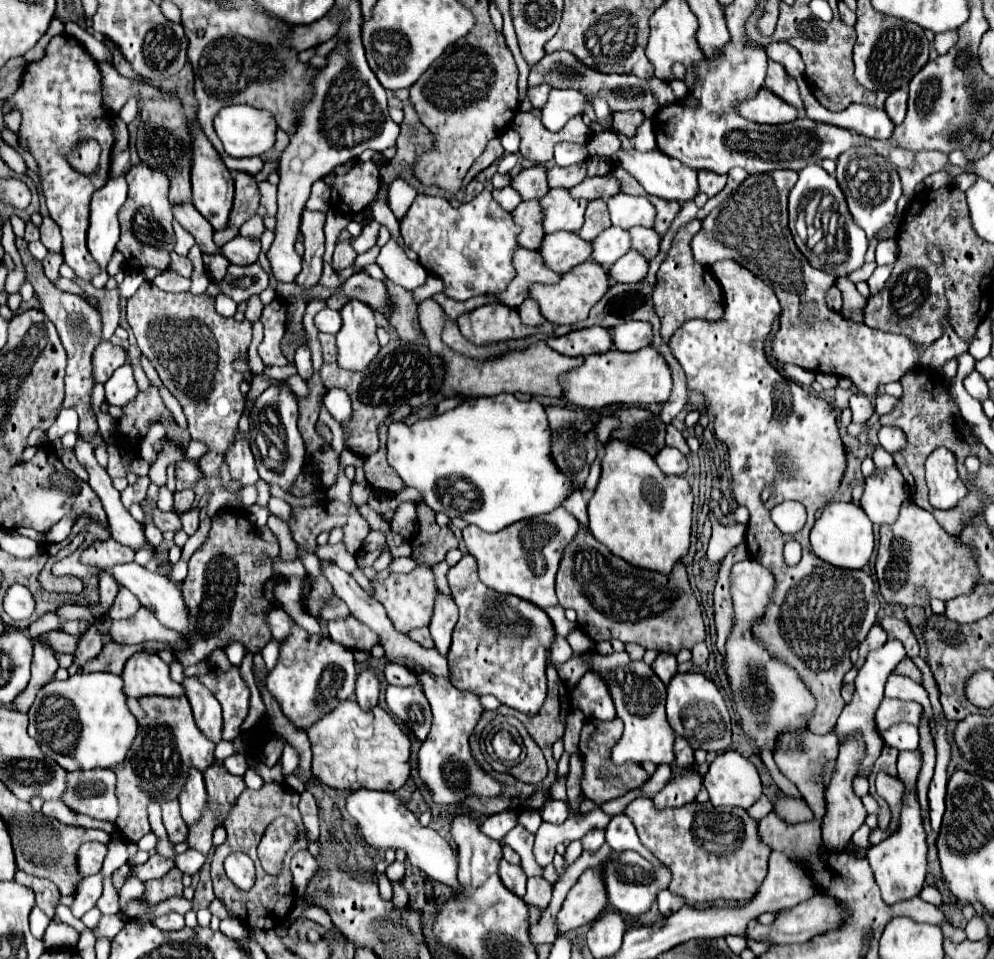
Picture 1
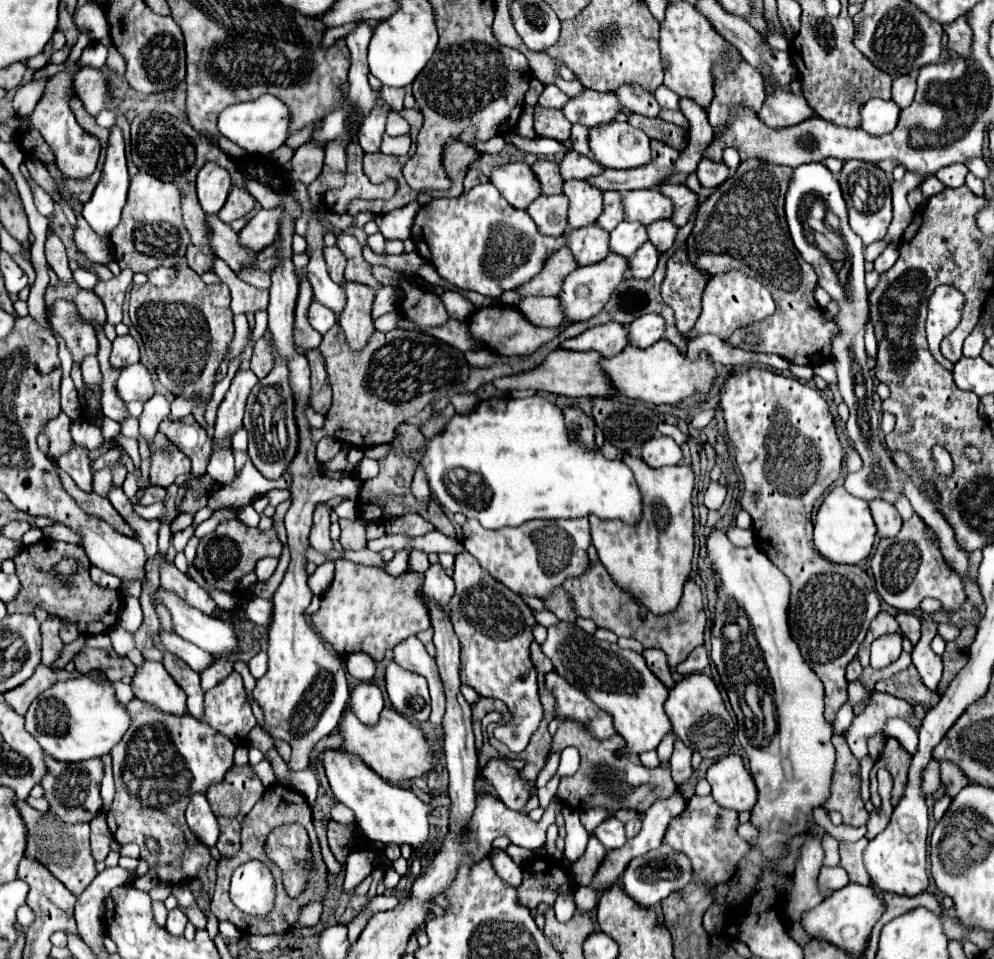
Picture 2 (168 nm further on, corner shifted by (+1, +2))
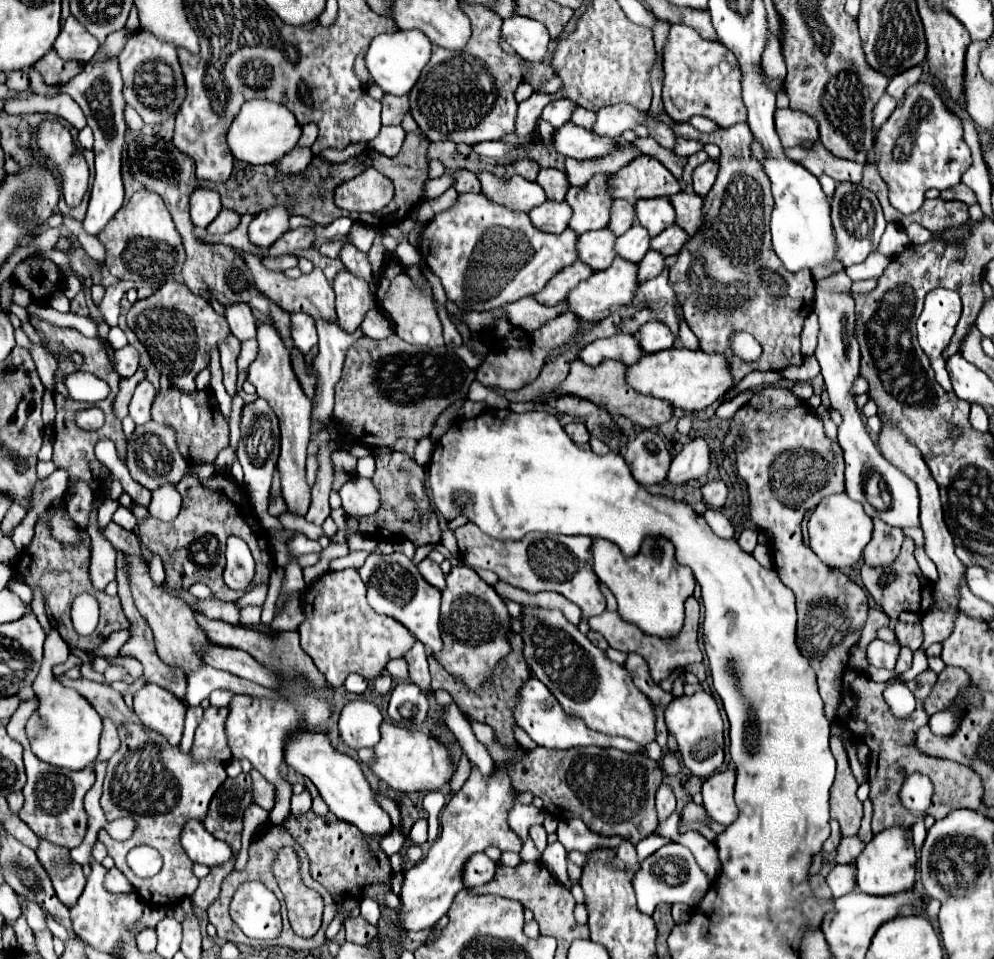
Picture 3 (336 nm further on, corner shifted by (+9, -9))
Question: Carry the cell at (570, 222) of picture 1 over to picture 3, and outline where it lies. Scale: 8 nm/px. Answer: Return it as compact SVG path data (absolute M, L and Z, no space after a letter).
M596 175L584 187L570 187L566 203L572 207L568 227L578 235L594 229L604 229L610 221L612 197L606 189L608 175Z

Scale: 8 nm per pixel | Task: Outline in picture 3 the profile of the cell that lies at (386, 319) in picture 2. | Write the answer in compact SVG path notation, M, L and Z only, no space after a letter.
M372 309L360 327L370 339L386 339L392 335L392 323L380 309Z

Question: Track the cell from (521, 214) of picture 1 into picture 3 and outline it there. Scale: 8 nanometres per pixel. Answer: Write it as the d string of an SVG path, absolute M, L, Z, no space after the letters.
M544 201L536 209L532 209L528 215L530 215L530 221L536 229L540 229L544 233L558 235L568 227L568 219L572 215L572 209L566 201L562 201L562 203Z

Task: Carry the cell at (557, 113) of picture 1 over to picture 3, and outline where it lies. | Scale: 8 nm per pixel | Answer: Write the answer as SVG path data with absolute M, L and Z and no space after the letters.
M628 103L602 107L596 113L596 123L592 131L598 135L622 135L626 129L634 129L636 125L640 125L640 119L644 119L644 115L650 117L650 113L642 113Z

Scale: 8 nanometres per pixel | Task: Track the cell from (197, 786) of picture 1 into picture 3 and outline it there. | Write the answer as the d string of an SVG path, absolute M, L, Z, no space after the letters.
M190 819L188 823L184 823L180 841L192 861L208 865L208 867L220 865L232 857L232 849L224 841L212 837L204 829L204 825L196 819Z

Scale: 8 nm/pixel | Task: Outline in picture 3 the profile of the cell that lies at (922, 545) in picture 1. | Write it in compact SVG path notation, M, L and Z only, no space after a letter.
M910 537L904 539L896 563L888 565L888 567L862 565L862 581L864 581L864 587L868 589L868 593L872 595L872 599L876 601L876 605L890 619L898 619L898 615L902 611L912 611L912 613L924 615L924 613L932 611L932 607L936 605L936 601L934 601L934 585L932 585L932 581L928 581L920 573L920 567L918 567L918 563L914 559L914 541Z

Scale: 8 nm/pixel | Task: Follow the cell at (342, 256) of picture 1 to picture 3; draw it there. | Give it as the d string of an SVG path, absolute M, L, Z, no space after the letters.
M238 251L240 257L246 261L248 269L252 271L252 279L256 283L256 289L260 289L268 299L272 299L278 307L282 307L288 313L294 311L304 311L316 319L326 319L326 321L336 321L336 311L334 311L334 291L332 285L328 283L328 279L324 277L322 269L314 267L314 271L310 275L300 275L298 279L288 279L282 271L270 271L262 265L260 257L246 253L246 251Z

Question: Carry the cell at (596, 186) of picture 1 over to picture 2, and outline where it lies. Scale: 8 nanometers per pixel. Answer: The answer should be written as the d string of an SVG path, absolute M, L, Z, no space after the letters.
M650 140L650 148L652 148L652 160L648 164L628 170L606 170L600 176L588 178L588 182L596 184L596 188L618 190L618 192L656 188L658 184L666 182L666 178L674 172L674 162L678 160L680 152L668 148L668 144L660 140Z

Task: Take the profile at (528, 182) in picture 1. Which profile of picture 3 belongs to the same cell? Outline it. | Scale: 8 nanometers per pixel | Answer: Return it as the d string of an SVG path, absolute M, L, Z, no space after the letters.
M542 169L538 173L536 183L544 189L544 193L546 193L546 197L550 201L564 201L564 195L566 195L566 191L570 187L566 175L562 171L558 171L558 169Z

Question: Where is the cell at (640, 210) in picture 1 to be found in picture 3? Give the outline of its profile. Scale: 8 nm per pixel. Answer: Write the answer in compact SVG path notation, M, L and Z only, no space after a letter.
M666 197L636 201L636 223L646 227L652 237L670 227L674 223L674 217L674 207Z

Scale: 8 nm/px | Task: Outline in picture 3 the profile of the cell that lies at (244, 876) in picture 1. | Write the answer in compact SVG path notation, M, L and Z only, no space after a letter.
M260 881L242 883L236 889L230 917L250 939L276 939L282 931L280 903Z

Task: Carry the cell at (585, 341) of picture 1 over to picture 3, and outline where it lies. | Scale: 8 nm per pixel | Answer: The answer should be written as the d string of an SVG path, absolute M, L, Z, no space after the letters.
M614 335L608 339L596 339L594 343L586 345L578 359L588 365L598 365L604 359L616 359L624 365L630 365L642 357L642 349L632 335Z

